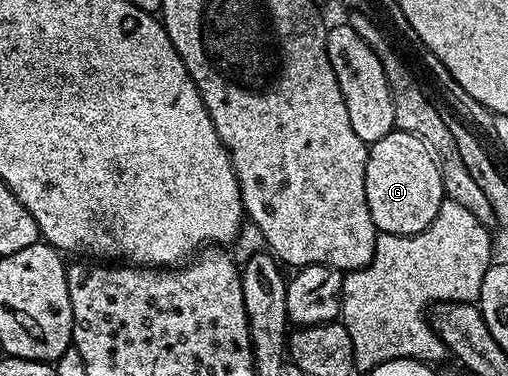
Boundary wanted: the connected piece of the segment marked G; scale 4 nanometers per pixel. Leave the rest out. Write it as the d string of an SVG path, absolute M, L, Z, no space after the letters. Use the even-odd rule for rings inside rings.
M398 129L381 137L381 141L370 144L365 165L365 197L369 201L369 213L375 222L376 232L384 235L416 235L424 231L433 217L437 217L437 209L445 198L441 173L430 149L417 137Z

